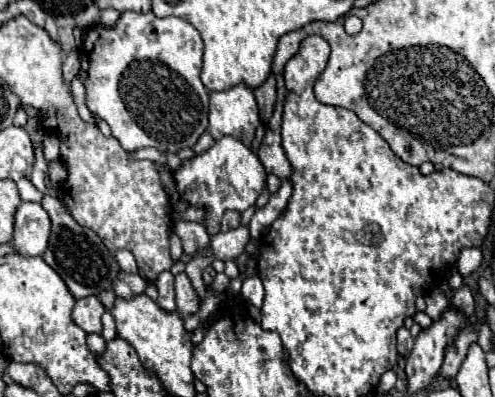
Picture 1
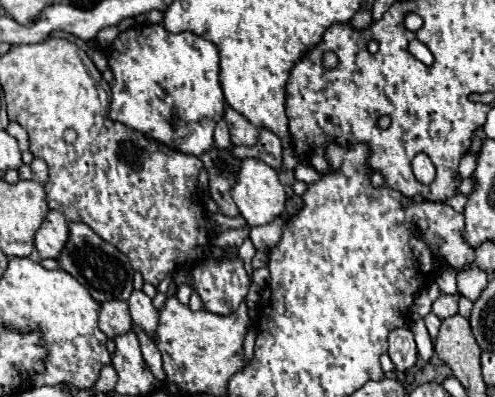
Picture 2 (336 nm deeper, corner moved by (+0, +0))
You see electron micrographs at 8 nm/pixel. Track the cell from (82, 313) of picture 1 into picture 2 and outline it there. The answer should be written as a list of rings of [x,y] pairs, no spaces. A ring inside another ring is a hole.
[[[109,300],[101,304],[99,312],[99,328],[107,338],[115,338],[121,334],[127,334],[131,330],[131,316],[129,306],[123,300]]]

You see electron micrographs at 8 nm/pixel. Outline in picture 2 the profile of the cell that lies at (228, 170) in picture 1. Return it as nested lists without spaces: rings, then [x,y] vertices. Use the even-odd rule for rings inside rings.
[[[255,158],[241,160],[237,180],[235,180],[233,188],[231,188],[231,196],[233,196],[241,216],[247,220],[249,226],[263,226],[263,224],[269,224],[271,220],[275,220],[283,212],[285,198],[287,198],[281,182],[279,182],[277,170],[267,166],[261,160],[255,160]]]

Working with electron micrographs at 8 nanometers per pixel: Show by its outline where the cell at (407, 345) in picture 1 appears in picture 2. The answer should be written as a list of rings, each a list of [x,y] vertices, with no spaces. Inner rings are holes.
[[[403,326],[403,328],[395,328],[389,334],[389,356],[395,364],[397,370],[409,370],[415,360],[417,360],[417,346],[413,340],[413,332]]]

